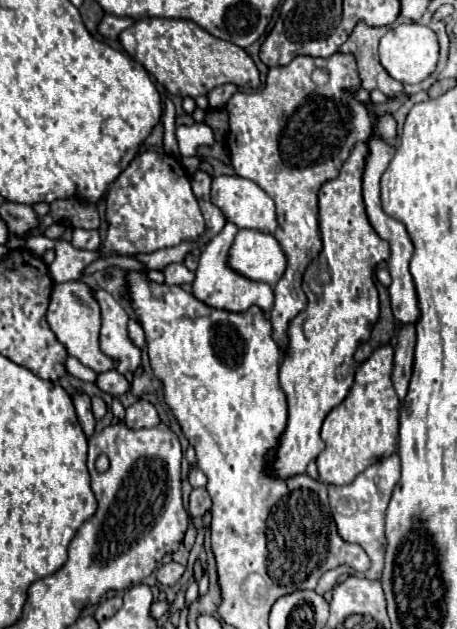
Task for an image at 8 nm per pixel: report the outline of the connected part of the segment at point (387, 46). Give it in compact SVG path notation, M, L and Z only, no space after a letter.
M410 21L410 23L400 23L398 27L390 29L382 39L380 39L380 63L382 67L388 71L390 77L394 77L396 81L400 83L420 83L424 81L434 69L436 69L436 63L438 63L438 37L436 33L426 27L426 25L420 25L416 21Z

